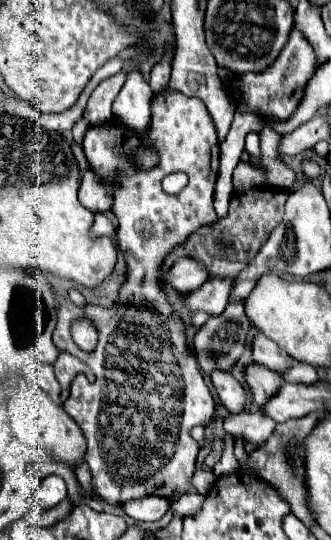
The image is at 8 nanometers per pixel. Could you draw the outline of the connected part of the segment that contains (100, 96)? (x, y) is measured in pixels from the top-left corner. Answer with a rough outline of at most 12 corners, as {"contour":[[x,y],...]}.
{"contour":[[125,70],[103,80],[91,94],[83,118],[107,122]]}

